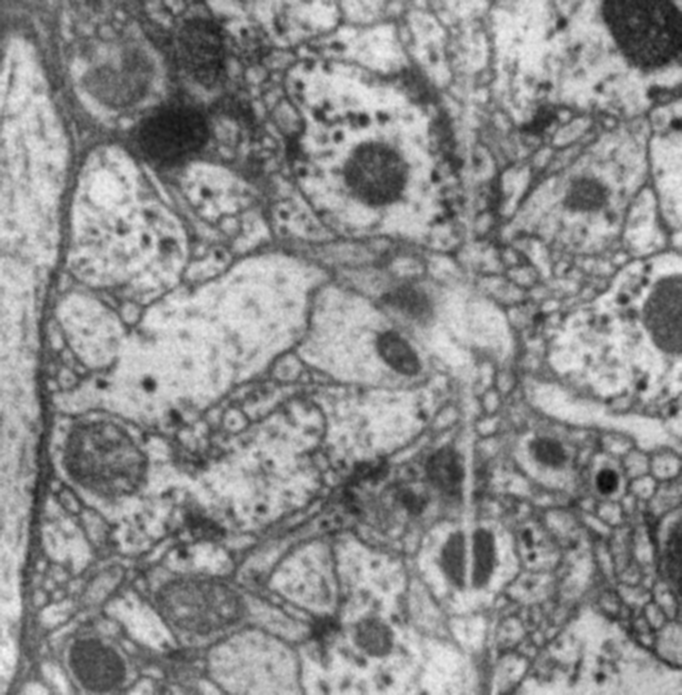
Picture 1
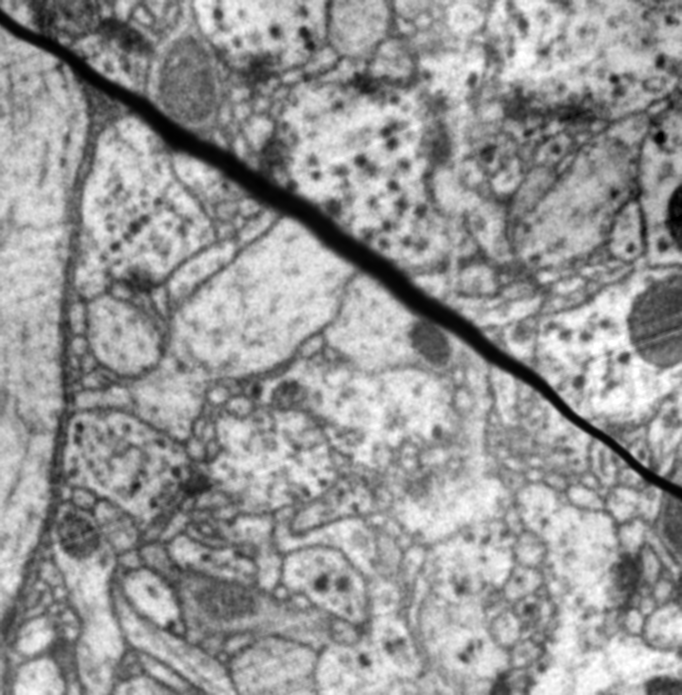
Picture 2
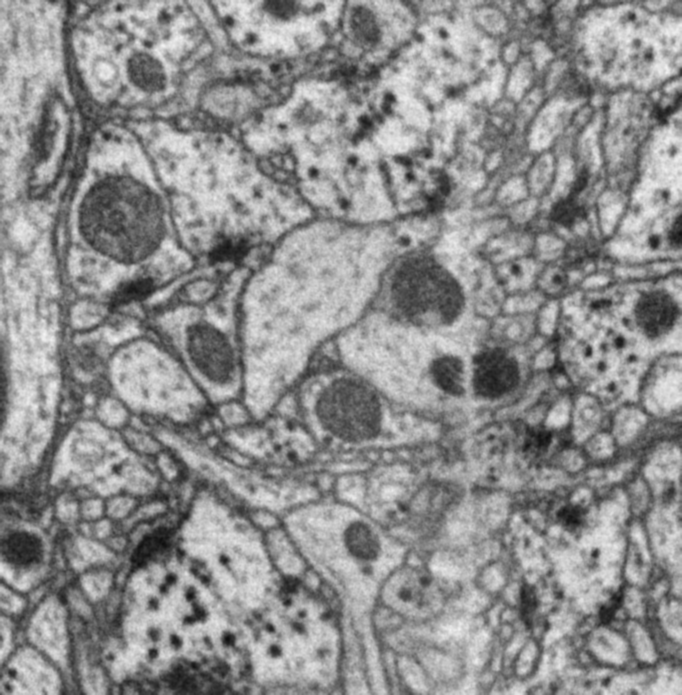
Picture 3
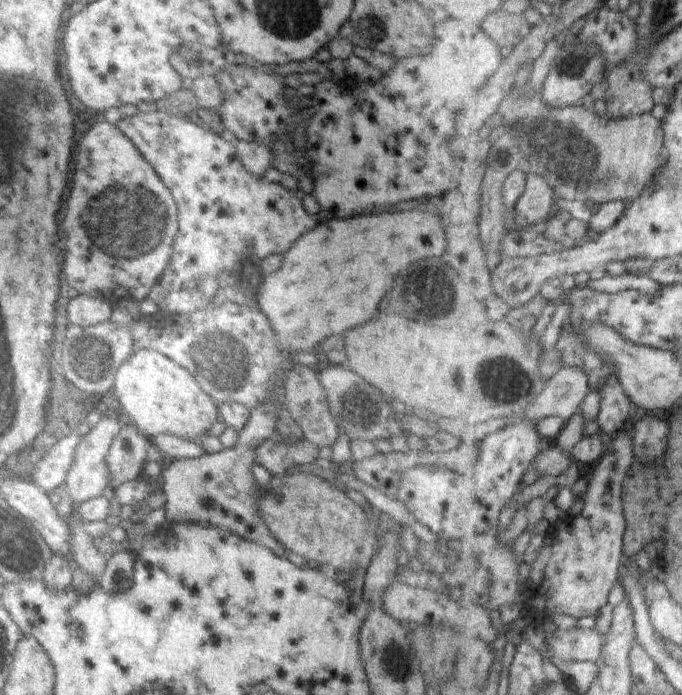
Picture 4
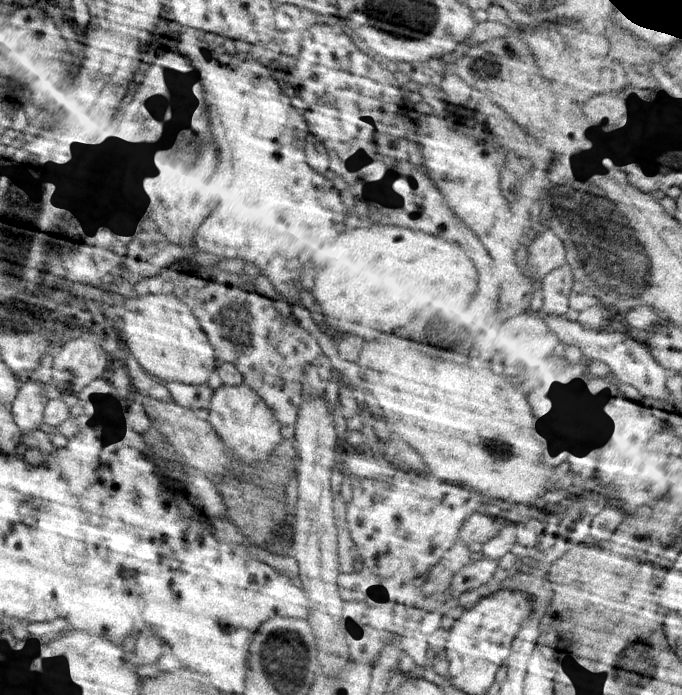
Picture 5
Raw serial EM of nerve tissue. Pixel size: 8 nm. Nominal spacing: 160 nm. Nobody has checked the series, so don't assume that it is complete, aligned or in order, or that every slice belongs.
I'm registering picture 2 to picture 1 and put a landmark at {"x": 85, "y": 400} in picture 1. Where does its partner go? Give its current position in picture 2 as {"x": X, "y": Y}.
{"x": 92, "y": 391}

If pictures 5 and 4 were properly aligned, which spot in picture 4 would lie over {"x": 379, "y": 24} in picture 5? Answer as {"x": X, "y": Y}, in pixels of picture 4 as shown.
{"x": 267, "y": 34}

